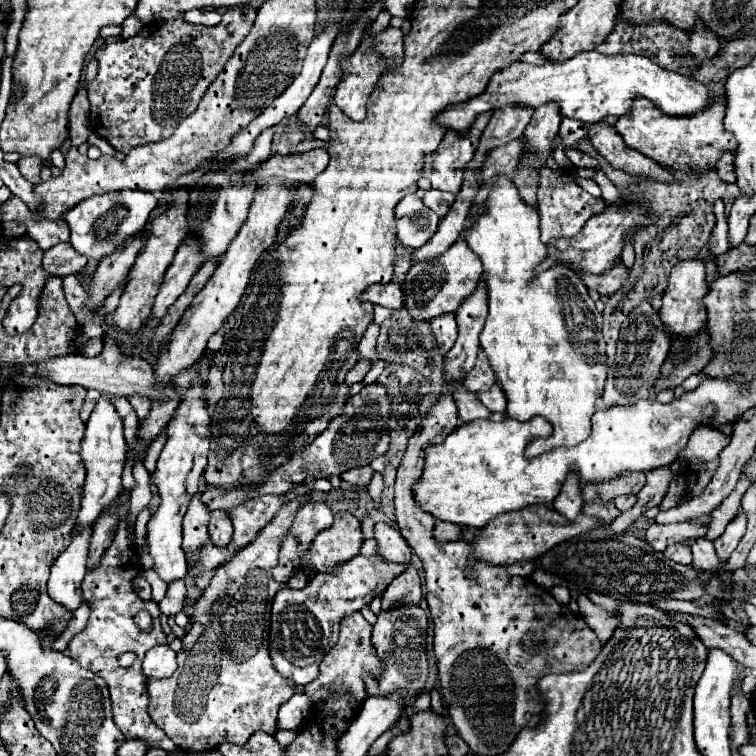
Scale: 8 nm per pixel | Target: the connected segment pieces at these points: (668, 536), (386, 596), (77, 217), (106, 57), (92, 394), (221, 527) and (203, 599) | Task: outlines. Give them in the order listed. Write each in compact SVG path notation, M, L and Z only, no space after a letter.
M681 522L681 524L651 524L647 528L647 542L655 550L665 550L669 544L683 542L683 540L695 540L703 538L709 532L707 524L695 524L695 522Z
M413 564L407 566L407 570L403 574L399 574L399 578L395 578L387 590L383 592L383 608L391 608L401 602L409 602L409 604L419 604L421 600L421 586L417 586L417 568Z
M139 190L91 196L65 214L65 220L71 226L71 246L87 260L103 260L105 256L123 248L129 238L137 236L145 228L149 214L155 206L157 206L155 194Z
M235 6L223 14L217 26L157 18L133 38L97 50L99 72L85 86L91 102L91 130L125 154L133 146L171 136L175 126L197 108L209 84L245 40L255 16L257 8Z
M87 390L87 396L85 396L83 408L81 408L81 420L83 420L83 422L87 422L87 420L89 420L89 414L91 414L91 410L95 408L95 404L97 404L99 396L101 396L101 392L99 392L99 390Z
M213 510L209 520L209 536L217 546L227 546L231 540L231 520L225 510Z
M293 498L285 502L275 518L259 532L251 546L239 550L229 562L217 568L215 576L211 578L209 586L203 594L191 604L191 628L183 636L183 648L177 654L177 670L171 678L149 678L147 680L147 694L149 694L149 716L151 720L181 748L189 752L203 752L213 750L217 744L235 742L245 744L249 736L257 730L267 734L277 732L277 712L283 702L287 702L293 692L293 682L281 678L273 662L269 658L269 616L271 616L271 602L277 590L283 586L271 574L271 570L279 562L279 546L285 538L295 514L305 504L303 498Z

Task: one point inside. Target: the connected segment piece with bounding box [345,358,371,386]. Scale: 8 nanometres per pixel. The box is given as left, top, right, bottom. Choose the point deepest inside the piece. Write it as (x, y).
(358, 373)

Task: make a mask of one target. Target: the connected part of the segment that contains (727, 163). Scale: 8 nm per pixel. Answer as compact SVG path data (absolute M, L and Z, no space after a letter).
M723 152L721 158L719 158L719 162L717 162L717 166L715 166L715 170L717 170L717 174L719 174L719 178L721 178L723 182L735 182L733 160L735 160L735 158L733 158L731 152Z

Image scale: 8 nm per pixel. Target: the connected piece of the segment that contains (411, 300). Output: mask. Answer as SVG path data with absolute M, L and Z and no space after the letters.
M459 238L451 246L451 250L447 250L447 254L441 254L431 262L419 262L411 266L405 278L405 308L417 322L430 321L445 312L455 312L461 306L461 302L475 292L481 274L483 268L479 264L479 258Z

